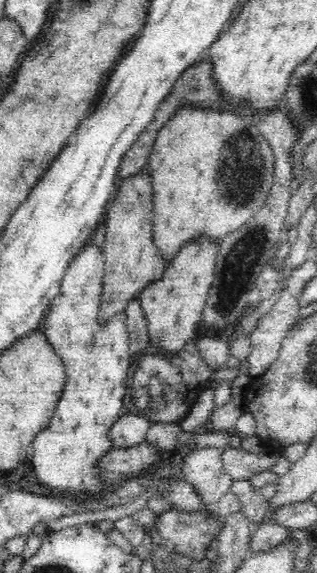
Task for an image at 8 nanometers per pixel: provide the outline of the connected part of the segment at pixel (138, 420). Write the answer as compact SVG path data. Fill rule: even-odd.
M135 412L124 413L109 431L109 436L113 440L113 447L128 448L146 441L145 434L149 431L152 423L155 422L150 422Z

